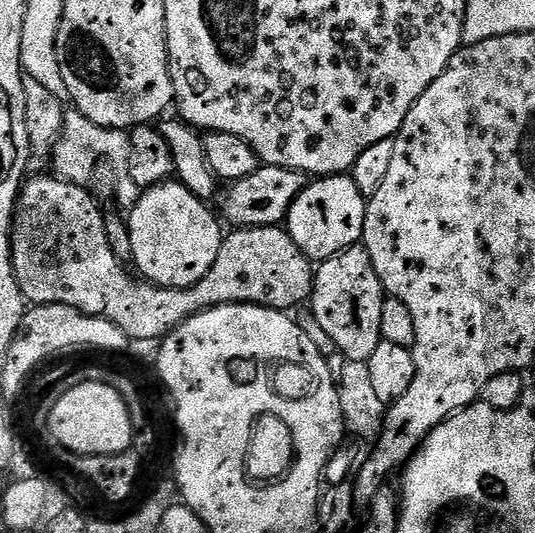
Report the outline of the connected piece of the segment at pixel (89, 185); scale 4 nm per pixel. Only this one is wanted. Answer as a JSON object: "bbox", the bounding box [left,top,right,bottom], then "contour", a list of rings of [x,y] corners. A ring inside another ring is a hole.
{"bbox":[50,108,142,209],"contour":[[[75,108],[66,111],[61,138],[51,152],[50,162],[55,175],[88,189],[99,199],[113,198],[119,209],[134,208],[141,196],[142,190],[132,181],[131,176],[129,133],[125,129],[96,126],[90,118],[86,118]]]}

